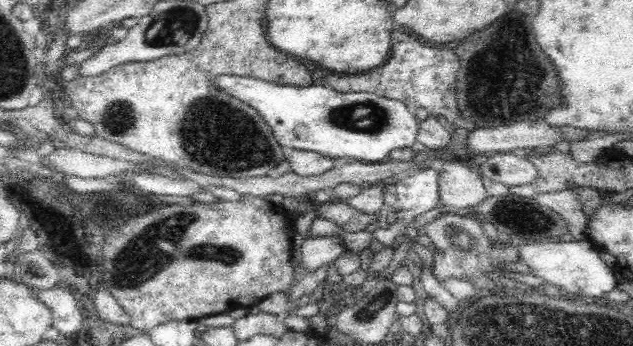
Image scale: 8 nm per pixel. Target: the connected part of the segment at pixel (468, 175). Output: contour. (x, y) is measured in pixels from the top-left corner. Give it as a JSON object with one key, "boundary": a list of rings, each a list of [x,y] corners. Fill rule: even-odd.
{"boundary":[[[461,159],[445,162],[438,173],[438,200],[447,211],[458,211],[470,206],[475,207],[489,197],[479,172],[472,167],[467,167],[466,164],[462,164]]]}

